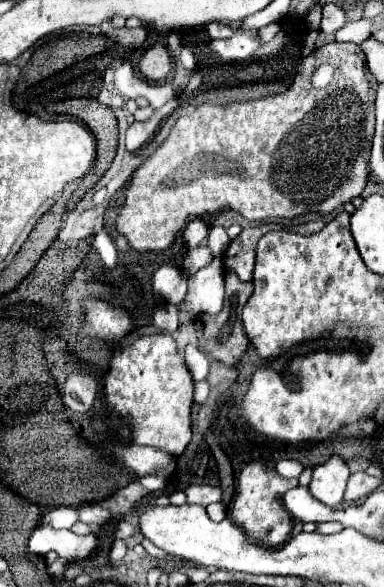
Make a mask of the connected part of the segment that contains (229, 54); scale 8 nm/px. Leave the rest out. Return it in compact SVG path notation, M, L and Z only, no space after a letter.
M236 30L226 40L212 40L210 42L210 50L228 62L252 58L254 52L258 50L258 46L260 46L260 38L256 36L256 30L252 30L252 32Z

